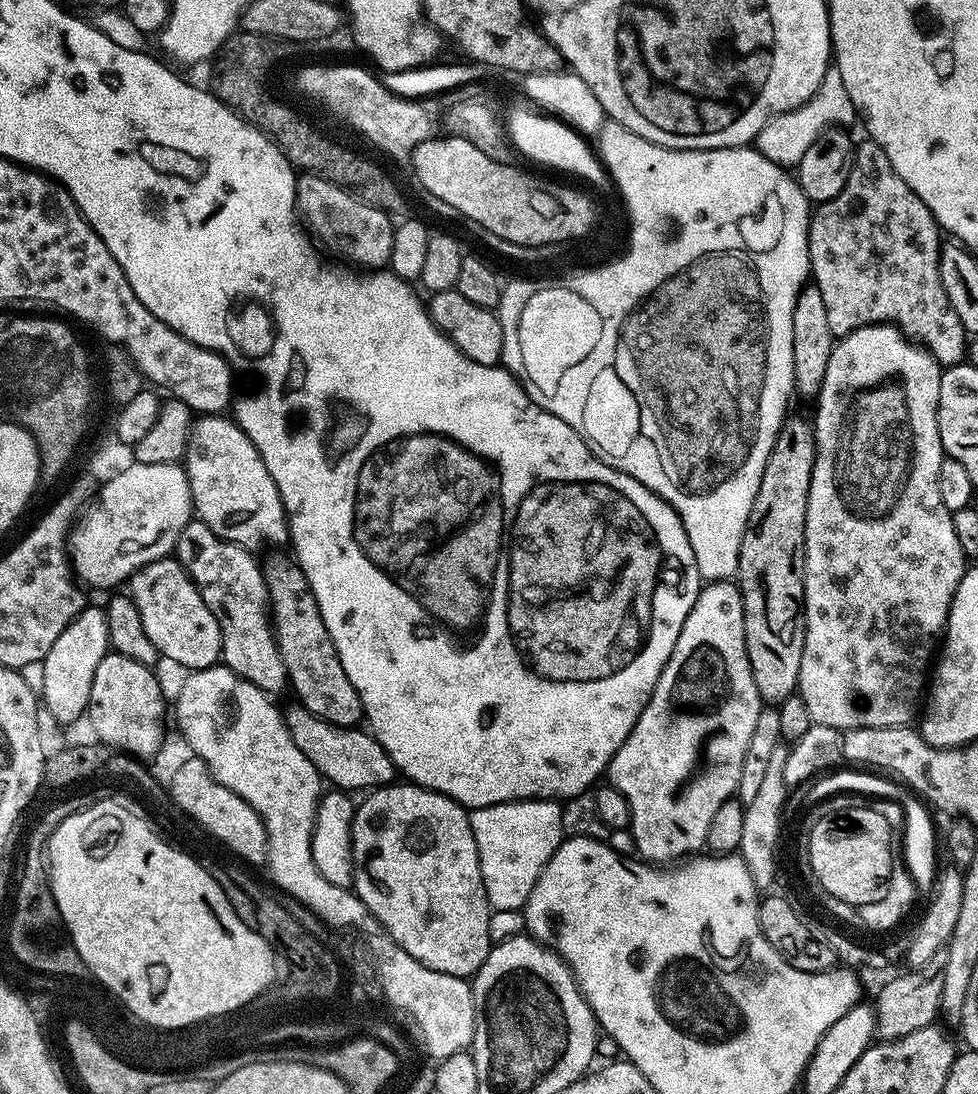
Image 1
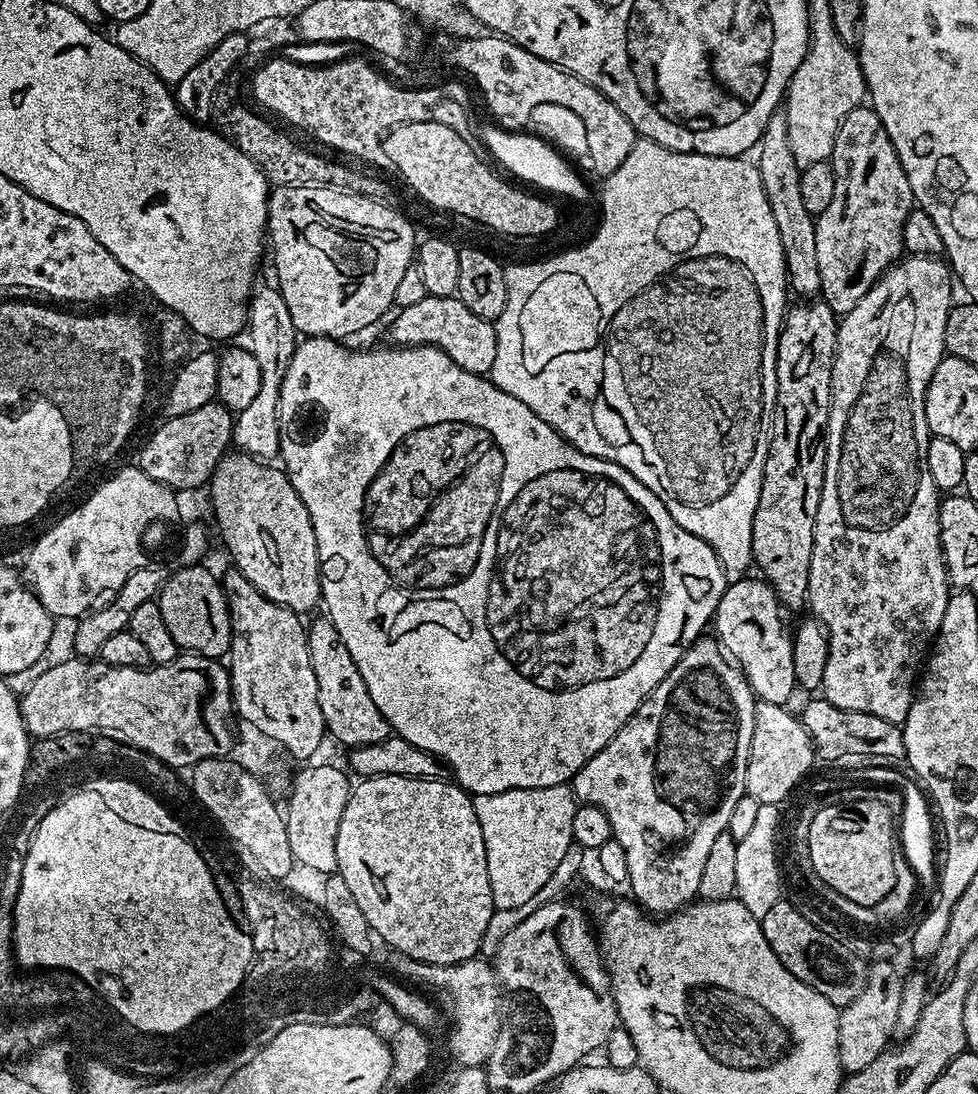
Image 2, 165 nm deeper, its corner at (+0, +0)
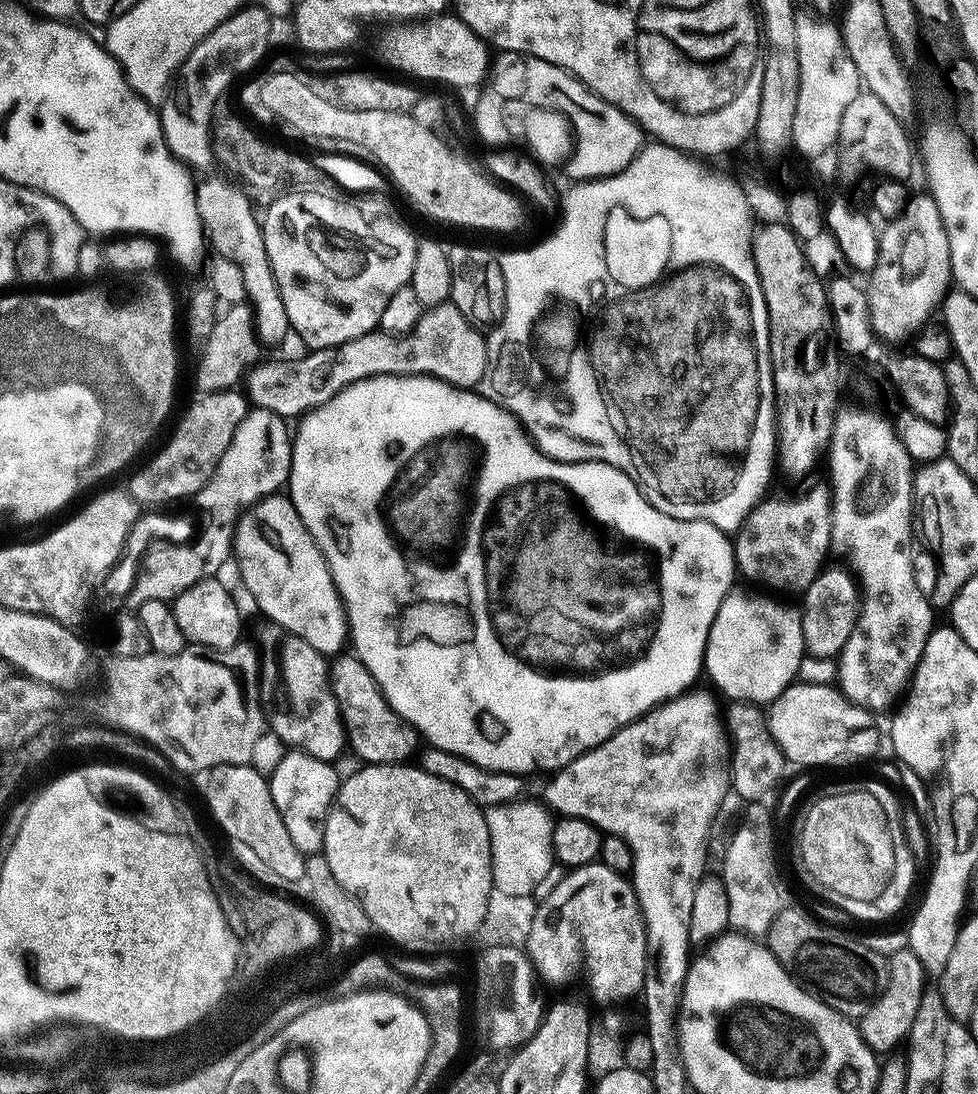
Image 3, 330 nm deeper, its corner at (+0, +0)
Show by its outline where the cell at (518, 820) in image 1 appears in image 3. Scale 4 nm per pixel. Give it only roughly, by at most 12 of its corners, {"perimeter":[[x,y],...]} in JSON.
{"perimeter":[[519,800],[485,811],[493,887],[531,897],[554,864],[553,817]]}

